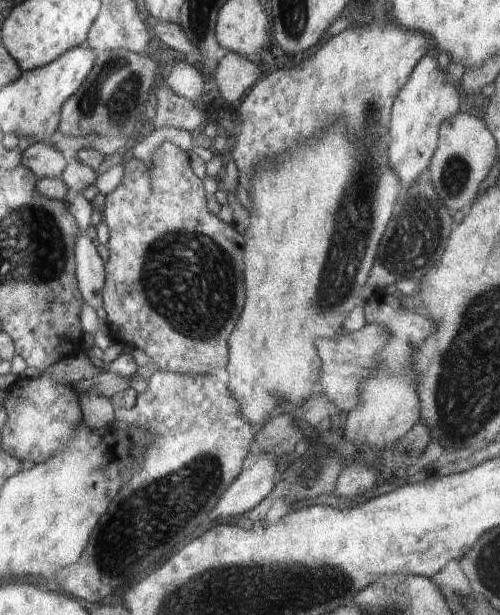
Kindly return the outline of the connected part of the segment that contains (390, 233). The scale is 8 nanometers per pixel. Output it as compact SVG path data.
M428 173L410 188L402 188L397 202L378 245L371 273L361 290L361 300L375 290L382 291L388 284L396 284L398 280L420 280L440 260L455 225L452 214L439 201Z

